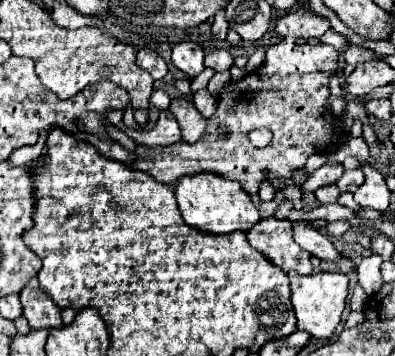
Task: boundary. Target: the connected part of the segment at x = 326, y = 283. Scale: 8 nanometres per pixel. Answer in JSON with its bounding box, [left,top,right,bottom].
[290,273,348,339]

